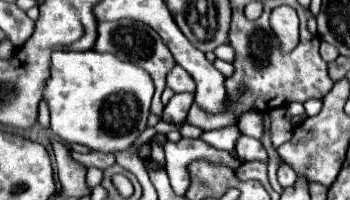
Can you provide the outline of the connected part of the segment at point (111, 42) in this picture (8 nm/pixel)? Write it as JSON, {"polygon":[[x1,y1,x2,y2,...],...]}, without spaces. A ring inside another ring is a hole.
{"polygon":[[116,20,116,22,100,22,98,24,98,40,96,40,96,46,94,50,98,52,110,52,110,54,116,54,120,60,128,60,140,68,144,68,150,78,154,80,154,86,156,86,156,92,154,92,154,98,152,98,152,113,161,116,164,105,160,102,160,94,166,86,166,74,174,68,174,58,170,54,170,50,164,46,164,42,160,40,160,36,148,28,146,24,138,22,138,20]]}

